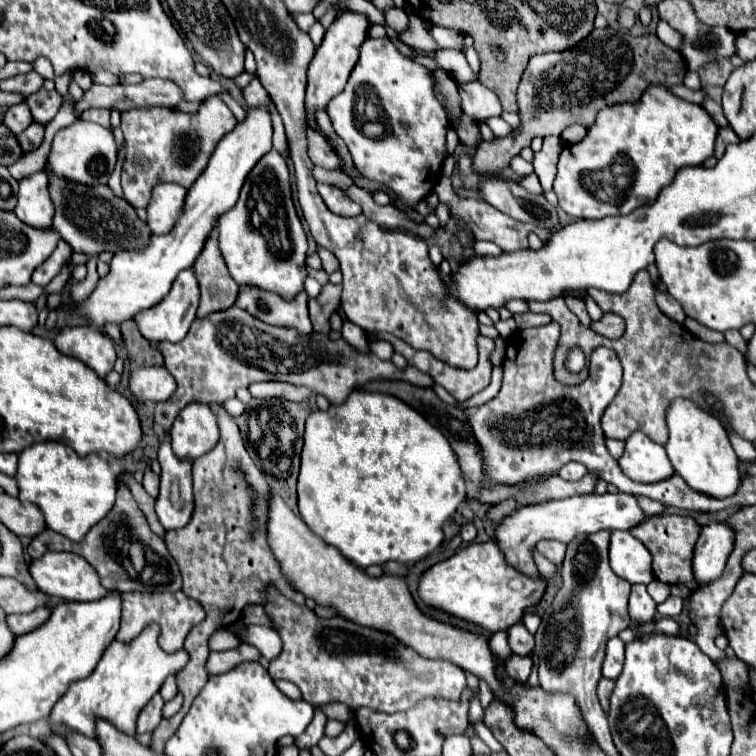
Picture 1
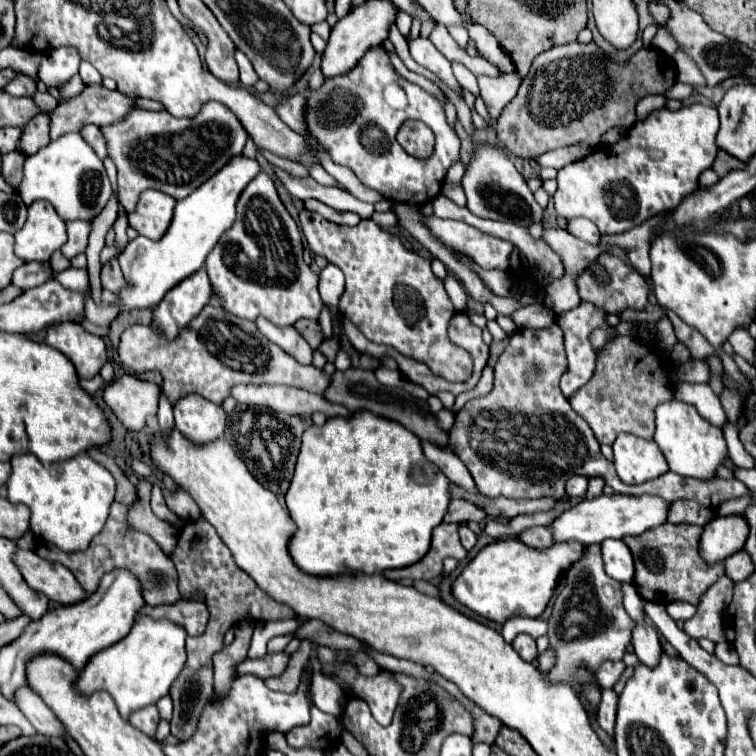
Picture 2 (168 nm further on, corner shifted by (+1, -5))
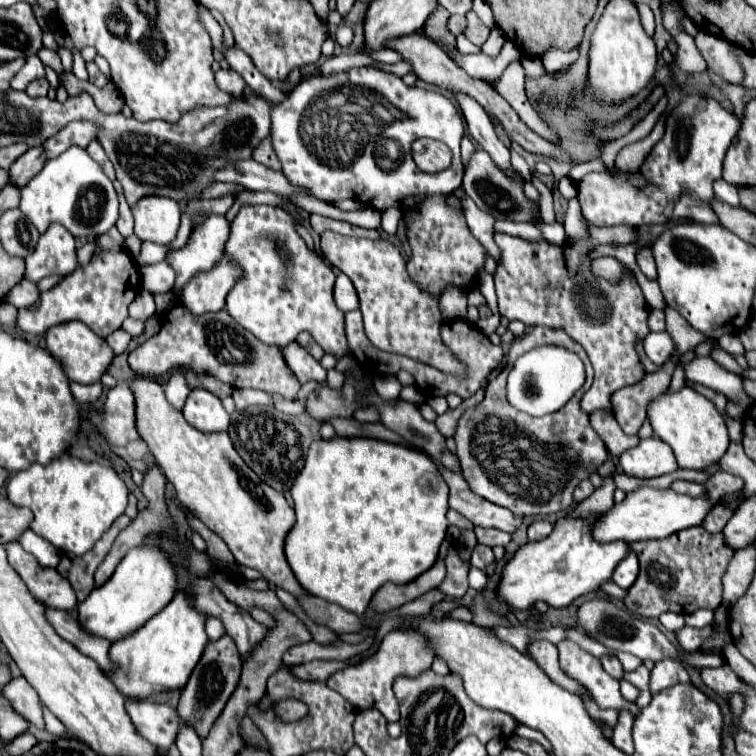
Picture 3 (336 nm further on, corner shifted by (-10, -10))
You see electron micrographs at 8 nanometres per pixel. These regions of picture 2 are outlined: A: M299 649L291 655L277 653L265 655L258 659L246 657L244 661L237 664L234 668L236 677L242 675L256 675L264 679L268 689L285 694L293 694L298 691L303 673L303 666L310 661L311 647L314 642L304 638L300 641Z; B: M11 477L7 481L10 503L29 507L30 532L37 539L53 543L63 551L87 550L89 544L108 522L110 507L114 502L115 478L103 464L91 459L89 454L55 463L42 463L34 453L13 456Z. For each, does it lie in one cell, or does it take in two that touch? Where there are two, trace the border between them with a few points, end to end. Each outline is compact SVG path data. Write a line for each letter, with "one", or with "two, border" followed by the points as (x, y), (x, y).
A: two, border (289, 656), (282, 673), (264, 680)
B: one

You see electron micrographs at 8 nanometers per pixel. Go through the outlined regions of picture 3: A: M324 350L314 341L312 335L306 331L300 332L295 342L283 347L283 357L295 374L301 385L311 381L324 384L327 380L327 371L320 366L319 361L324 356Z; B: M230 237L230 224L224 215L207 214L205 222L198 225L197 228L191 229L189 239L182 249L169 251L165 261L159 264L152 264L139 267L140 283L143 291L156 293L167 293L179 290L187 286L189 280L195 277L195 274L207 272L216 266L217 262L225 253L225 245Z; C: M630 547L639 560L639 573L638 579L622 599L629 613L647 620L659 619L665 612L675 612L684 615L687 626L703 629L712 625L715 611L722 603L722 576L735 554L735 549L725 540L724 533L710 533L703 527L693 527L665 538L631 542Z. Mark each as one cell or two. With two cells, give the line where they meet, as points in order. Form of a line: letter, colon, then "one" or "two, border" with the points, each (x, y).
A: two, border (296, 341), (307, 351), (318, 361)
B: two, border (165, 261), (175, 271), (174, 290)
C: two, border (714, 611), (712, 609), (700, 608), (684, 615)

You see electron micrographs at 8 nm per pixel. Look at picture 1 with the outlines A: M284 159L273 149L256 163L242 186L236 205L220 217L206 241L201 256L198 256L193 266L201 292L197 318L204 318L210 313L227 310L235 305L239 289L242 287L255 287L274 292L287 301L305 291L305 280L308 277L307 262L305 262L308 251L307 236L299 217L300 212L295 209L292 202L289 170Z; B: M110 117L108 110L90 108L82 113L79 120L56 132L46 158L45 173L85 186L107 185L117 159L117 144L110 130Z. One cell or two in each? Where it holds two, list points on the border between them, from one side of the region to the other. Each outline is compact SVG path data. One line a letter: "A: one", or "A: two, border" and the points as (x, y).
A: two, border (216, 226), (217, 249), (229, 275), (239, 288)
B: two, border (80, 119), (99, 123), (109, 129)

